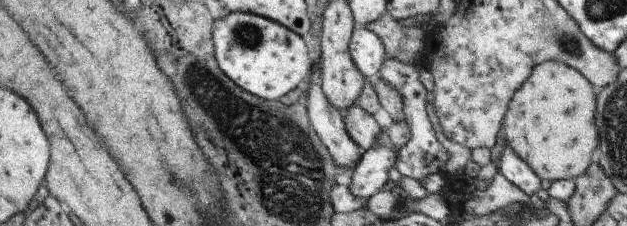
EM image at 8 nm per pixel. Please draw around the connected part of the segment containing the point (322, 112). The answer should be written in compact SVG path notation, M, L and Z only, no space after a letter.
M318 63L318 65L320 68L314 71L314 74L311 78L312 85L308 90L307 109L311 123L313 124L315 131L320 135L323 143L329 147L329 151L339 164L341 171L349 167L355 169L355 161L357 161L357 159L361 159L361 157L359 158L359 147L357 147L357 143L353 141L353 138L347 131L346 123L344 122L345 115L343 111L341 111L338 107L335 107L332 104L332 101L329 101L322 84L321 64Z

